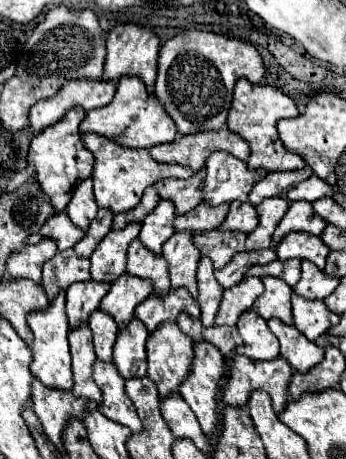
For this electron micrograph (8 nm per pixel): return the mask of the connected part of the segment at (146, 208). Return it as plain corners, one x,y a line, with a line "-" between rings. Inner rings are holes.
147,187
145,193
143,193
143,197
141,197
141,201
139,201
139,205
133,207
133,209
127,213
127,221
135,221
135,219
147,217
147,215
155,209
157,203
159,203
159,193
155,191
155,187

